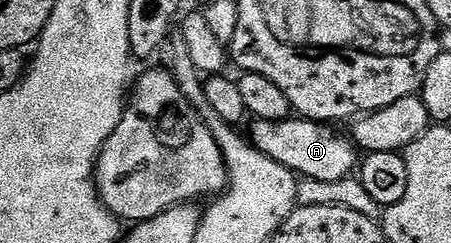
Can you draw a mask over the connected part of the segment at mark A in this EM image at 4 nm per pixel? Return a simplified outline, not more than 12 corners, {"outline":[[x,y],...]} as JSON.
{"outline":[[256,120],[253,147],[301,178],[334,182],[359,151],[332,125]]}

